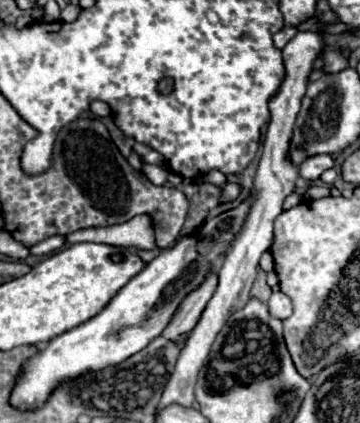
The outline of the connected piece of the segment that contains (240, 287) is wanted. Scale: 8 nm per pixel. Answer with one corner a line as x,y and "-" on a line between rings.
297,33
285,47
283,47
283,63
285,63
285,79
281,83
279,93
271,99
269,109
271,109
271,123
267,129
267,137
263,143
263,155
259,161
259,169
255,175
255,189
253,189
253,203
251,203
251,211
247,215
247,221
241,229
241,233
237,235
231,251
227,253
221,269
219,269
219,287
213,295
213,299
209,301
207,309
203,311
197,327
193,329
185,349
181,351
177,365
165,385
163,397
159,407
165,407
169,403
177,403
177,405
191,405
195,401
195,385
197,385
197,373
201,371
203,363
209,357
211,345
215,341
215,337
219,335
219,331
223,329
223,325
227,323
227,319
233,315
235,309
245,307
245,303
249,301
249,291
251,285
255,281
257,269
259,269
259,257
261,253
269,247
271,239
273,239
273,221
275,217
283,211
283,199
293,193
295,189
295,179
299,175
297,165
291,163
289,159
289,143
291,143
291,135
293,135
293,125
295,125
295,117
299,113
301,107
301,99
305,95
305,87
307,87
307,77
311,73
311,67
317,59
317,55
323,49
323,41
321,41
321,33

